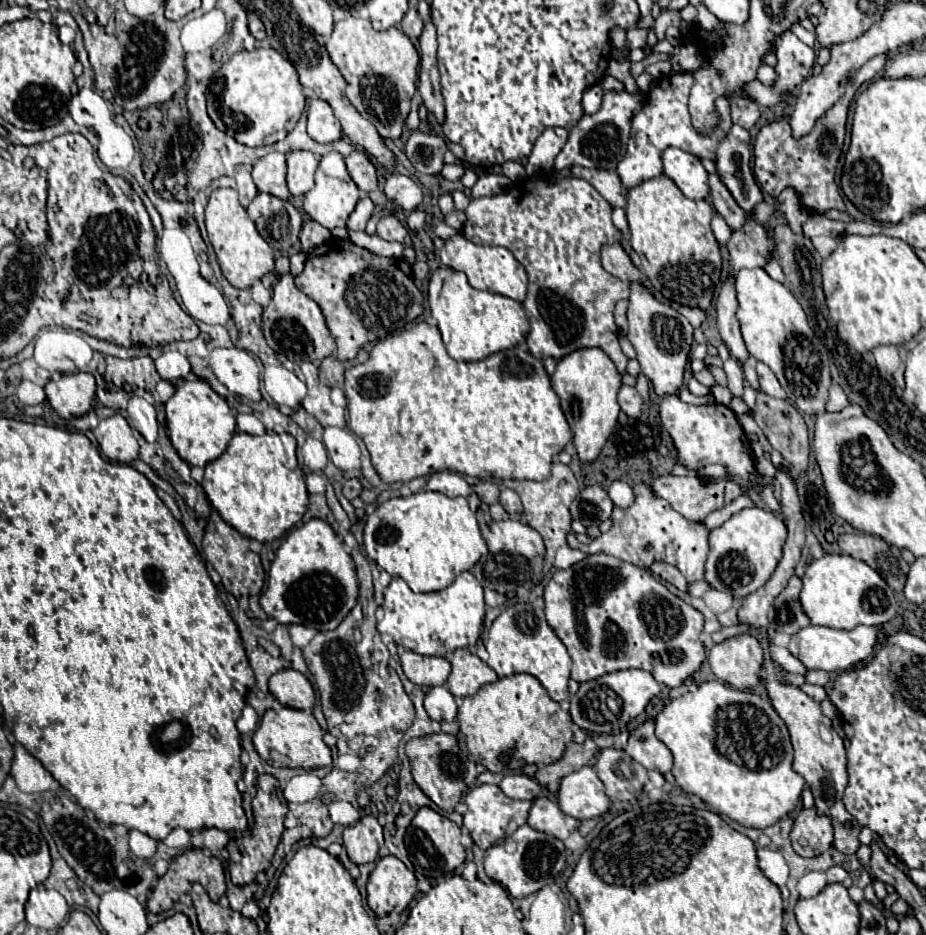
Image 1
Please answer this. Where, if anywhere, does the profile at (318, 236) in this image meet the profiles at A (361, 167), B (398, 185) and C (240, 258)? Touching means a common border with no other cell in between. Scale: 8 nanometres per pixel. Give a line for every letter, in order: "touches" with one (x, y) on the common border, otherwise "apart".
A: apart
B: apart
C: apart

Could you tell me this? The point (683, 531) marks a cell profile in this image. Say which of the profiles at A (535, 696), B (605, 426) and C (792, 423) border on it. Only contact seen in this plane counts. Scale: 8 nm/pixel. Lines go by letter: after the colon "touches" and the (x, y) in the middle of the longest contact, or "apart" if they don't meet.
A: apart
B: apart
C: apart

